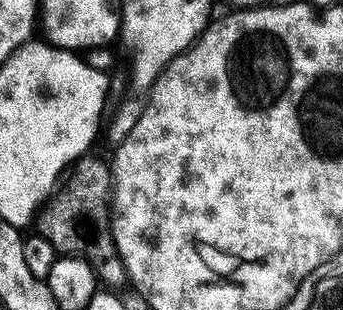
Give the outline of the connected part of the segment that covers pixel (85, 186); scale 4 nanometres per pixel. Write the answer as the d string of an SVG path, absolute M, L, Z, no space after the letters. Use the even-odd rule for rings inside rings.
M88 153L76 159L58 184L57 190L38 212L38 234L44 235L60 256L86 256L100 268L116 266L119 254L111 236L109 222L112 186L111 168L106 158L98 159L95 153Z

